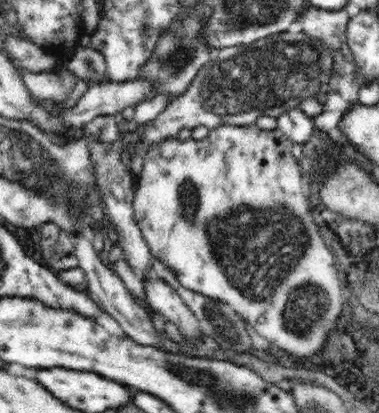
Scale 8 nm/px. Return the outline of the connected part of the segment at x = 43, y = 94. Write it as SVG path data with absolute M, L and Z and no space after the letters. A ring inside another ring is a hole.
M68 70L62 73L19 71L23 83L34 100L51 100L59 104L72 92L78 78Z

